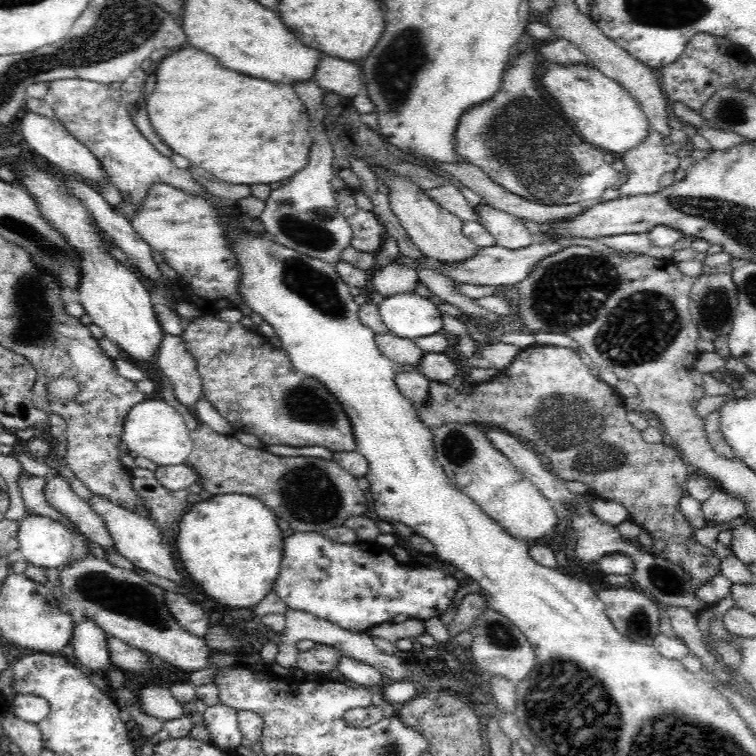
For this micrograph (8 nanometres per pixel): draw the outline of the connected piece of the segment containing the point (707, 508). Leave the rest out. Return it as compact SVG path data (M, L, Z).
M718 489L700 506L706 520L714 526L730 522L730 520L746 514L746 503L744 501Z

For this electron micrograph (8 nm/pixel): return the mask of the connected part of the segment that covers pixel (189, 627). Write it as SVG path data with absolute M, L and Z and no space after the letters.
M162 590L165 594L166 607L178 624L197 637L204 637L210 626L207 607L200 603L191 602L183 595L176 594L167 590Z

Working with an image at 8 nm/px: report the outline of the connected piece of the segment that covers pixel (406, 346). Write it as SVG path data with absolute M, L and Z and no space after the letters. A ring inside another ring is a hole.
M390 332L374 334L374 340L379 351L392 362L402 364L405 371L412 371L412 368L416 368L420 364L420 358L426 353L413 340Z

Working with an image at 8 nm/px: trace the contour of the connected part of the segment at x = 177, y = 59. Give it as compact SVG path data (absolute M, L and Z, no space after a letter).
M184 48L168 58L156 70L156 90L147 98L146 110L156 134L176 154L190 160L192 166L204 168L228 184L268 184L295 176L308 165L313 139L310 138L309 114L291 86L274 86L256 78L246 78L226 70L214 56Z

